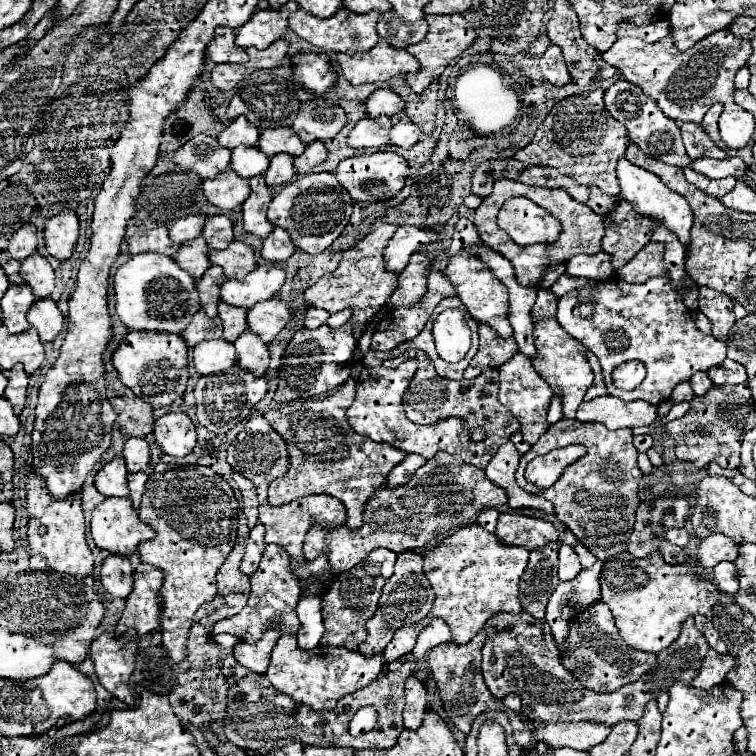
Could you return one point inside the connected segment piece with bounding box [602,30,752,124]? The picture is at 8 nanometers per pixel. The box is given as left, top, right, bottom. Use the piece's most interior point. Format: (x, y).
(690, 82)

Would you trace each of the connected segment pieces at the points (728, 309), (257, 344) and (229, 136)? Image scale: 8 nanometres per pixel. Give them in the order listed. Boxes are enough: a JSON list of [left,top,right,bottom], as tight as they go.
[[698,286,736,342],[234,330,270,376],[218,116,260,148]]

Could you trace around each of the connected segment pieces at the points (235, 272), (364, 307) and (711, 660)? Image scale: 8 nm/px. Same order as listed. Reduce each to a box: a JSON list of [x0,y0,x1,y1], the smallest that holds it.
[[210,240,256,278],[304,224,398,338],[690,652,736,690]]

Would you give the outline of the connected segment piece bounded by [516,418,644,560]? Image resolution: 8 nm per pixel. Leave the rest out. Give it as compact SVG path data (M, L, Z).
M560 420L552 424L540 440L520 458L520 466L516 470L516 482L528 492L532 486L524 478L526 464L536 456L544 456L554 448L564 448L570 444L586 446L586 456L568 466L562 478L548 490L540 490L540 494L550 500L556 508L556 518L574 532L574 536L598 558L606 560L618 552L624 552L630 542L630 534L634 532L634 518L640 504L638 486L642 480L642 472L638 468L636 456L638 450L632 444L632 430L608 430L598 422L580 422L580 420Z

